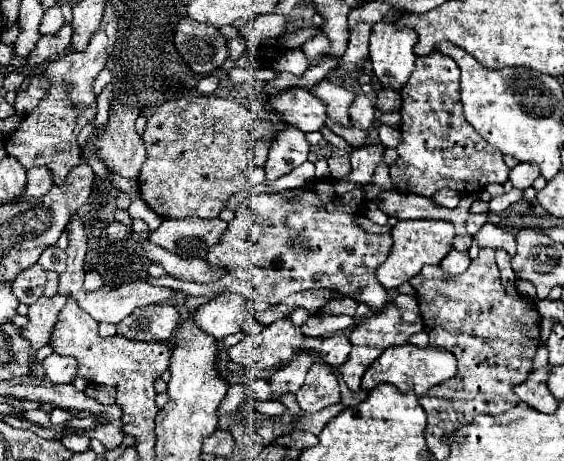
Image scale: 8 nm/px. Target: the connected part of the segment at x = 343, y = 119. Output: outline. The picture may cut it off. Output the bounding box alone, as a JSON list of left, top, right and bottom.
[311,80,355,128]

